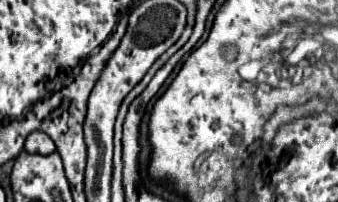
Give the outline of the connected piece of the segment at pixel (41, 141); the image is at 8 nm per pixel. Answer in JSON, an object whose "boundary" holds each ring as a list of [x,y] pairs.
{"boundary":[[[36,131],[32,133],[28,139],[26,139],[26,147],[24,147],[28,153],[40,153],[40,155],[50,155],[56,151],[54,147],[54,141],[42,133],[42,131]]]}

